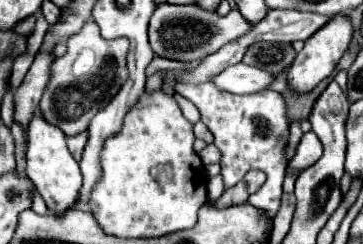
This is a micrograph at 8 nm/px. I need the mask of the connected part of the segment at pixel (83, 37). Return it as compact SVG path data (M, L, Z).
M85 23L79 33L67 39L67 53L55 59L55 65L51 65L51 77L39 103L41 117L59 127L67 137L85 131L93 115L101 111L107 101L111 101L127 79L127 51L129 41L125 37L107 41L99 35L97 23Z

